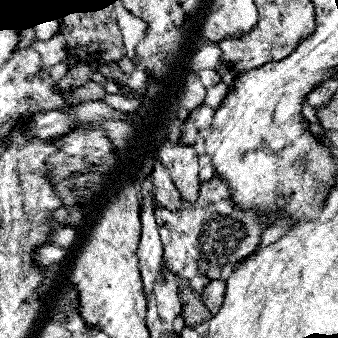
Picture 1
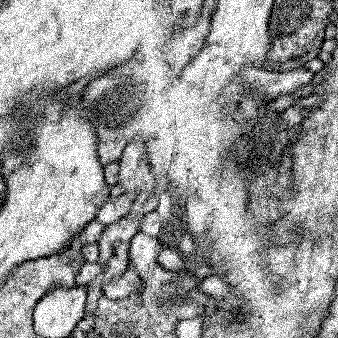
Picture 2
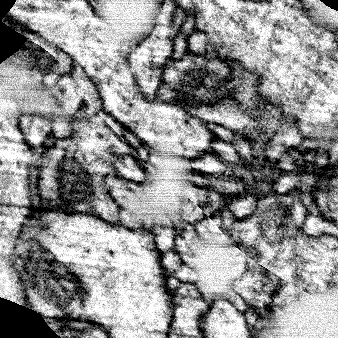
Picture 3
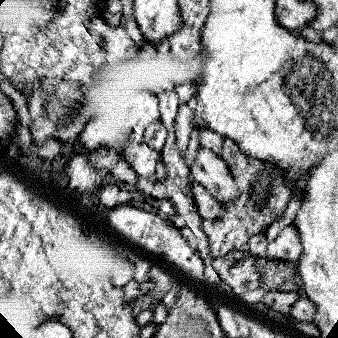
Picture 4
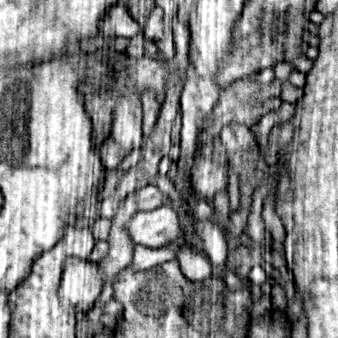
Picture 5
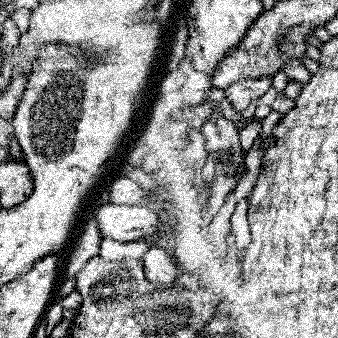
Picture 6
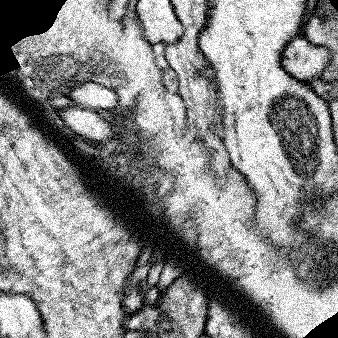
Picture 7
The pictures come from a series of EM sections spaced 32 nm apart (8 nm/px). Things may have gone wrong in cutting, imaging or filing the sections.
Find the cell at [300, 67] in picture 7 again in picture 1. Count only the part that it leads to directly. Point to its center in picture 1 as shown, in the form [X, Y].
[320, 95]

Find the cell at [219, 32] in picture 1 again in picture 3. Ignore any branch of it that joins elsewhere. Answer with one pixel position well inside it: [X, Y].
[226, 329]

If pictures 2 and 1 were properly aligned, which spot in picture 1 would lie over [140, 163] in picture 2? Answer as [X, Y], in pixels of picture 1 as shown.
[179, 182]

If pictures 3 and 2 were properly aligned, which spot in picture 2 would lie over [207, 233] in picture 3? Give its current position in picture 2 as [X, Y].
[136, 247]

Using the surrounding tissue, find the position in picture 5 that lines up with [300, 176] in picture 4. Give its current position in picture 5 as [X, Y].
[62, 67]

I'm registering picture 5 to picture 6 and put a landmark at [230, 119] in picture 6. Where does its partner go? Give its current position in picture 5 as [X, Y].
[241, 119]

